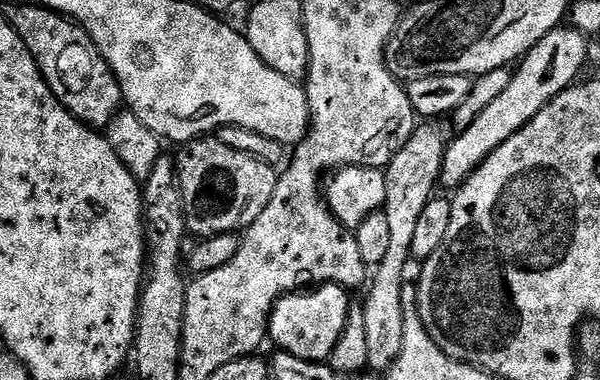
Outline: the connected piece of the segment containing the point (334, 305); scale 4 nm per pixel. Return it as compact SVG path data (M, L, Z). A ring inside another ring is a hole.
M324 283L301 293L291 293L278 300L270 314L268 339L278 346L279 352L303 359L309 363L325 364L340 333L344 333L344 321L348 321L348 309L352 302L351 292L335 283Z

